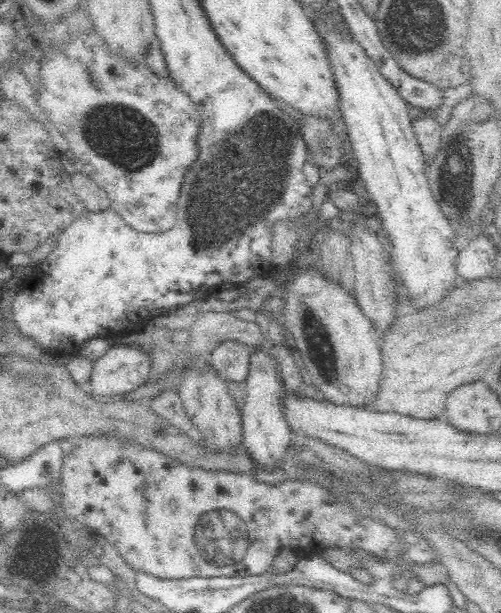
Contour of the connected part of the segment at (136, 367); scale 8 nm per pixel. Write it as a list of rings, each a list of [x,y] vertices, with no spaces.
[[[137,344],[111,345],[110,349],[93,362],[86,385],[97,399],[111,399],[130,393],[150,377],[152,353],[144,352]]]

